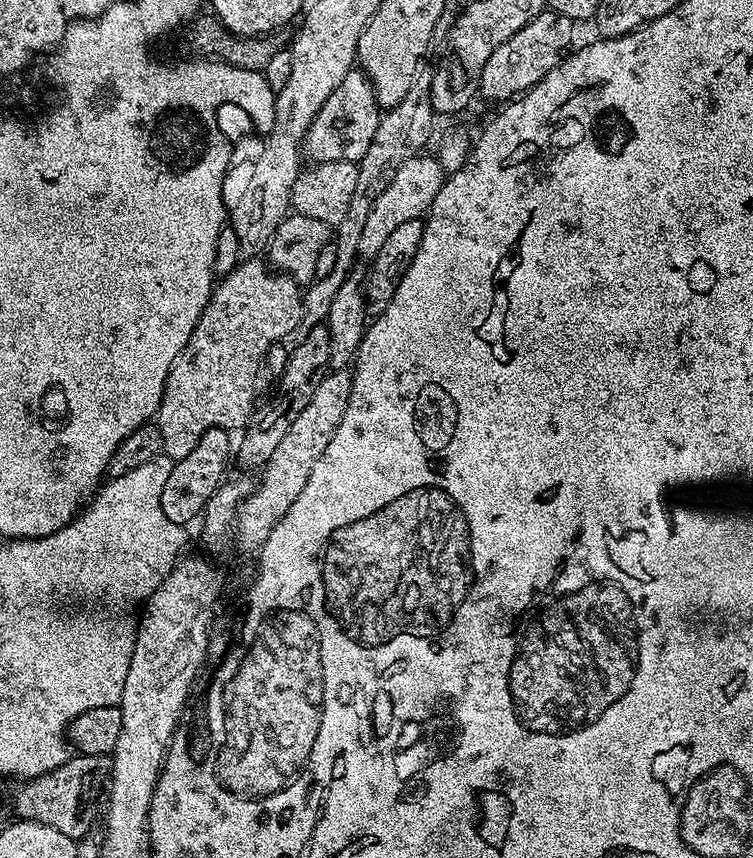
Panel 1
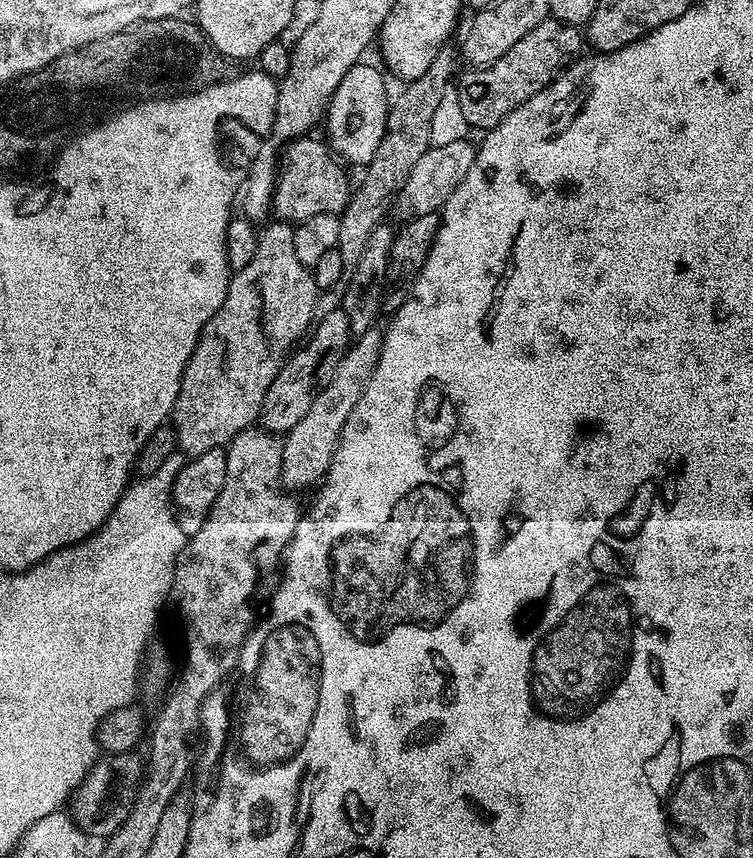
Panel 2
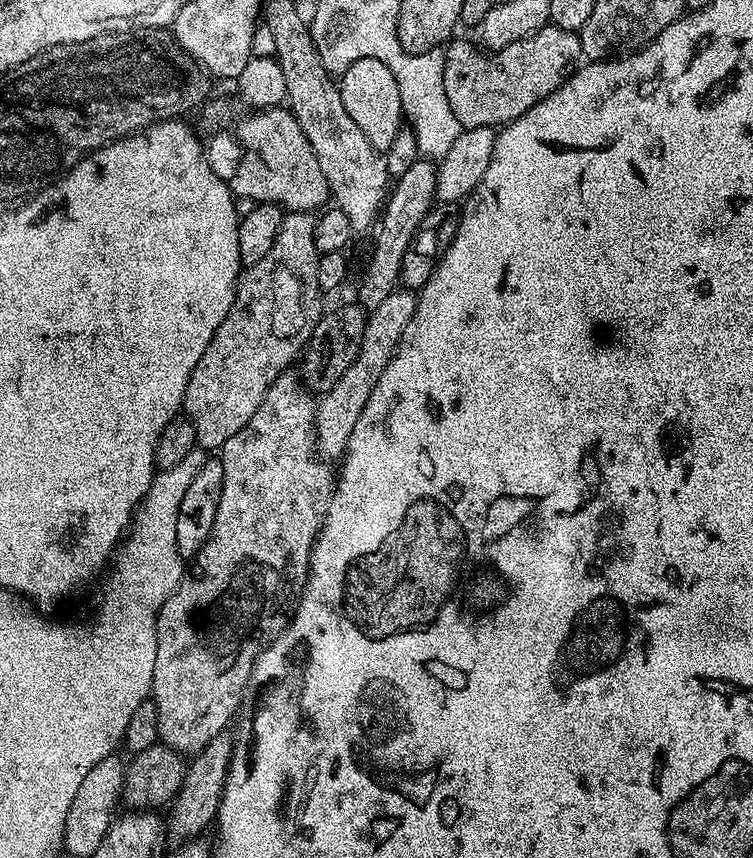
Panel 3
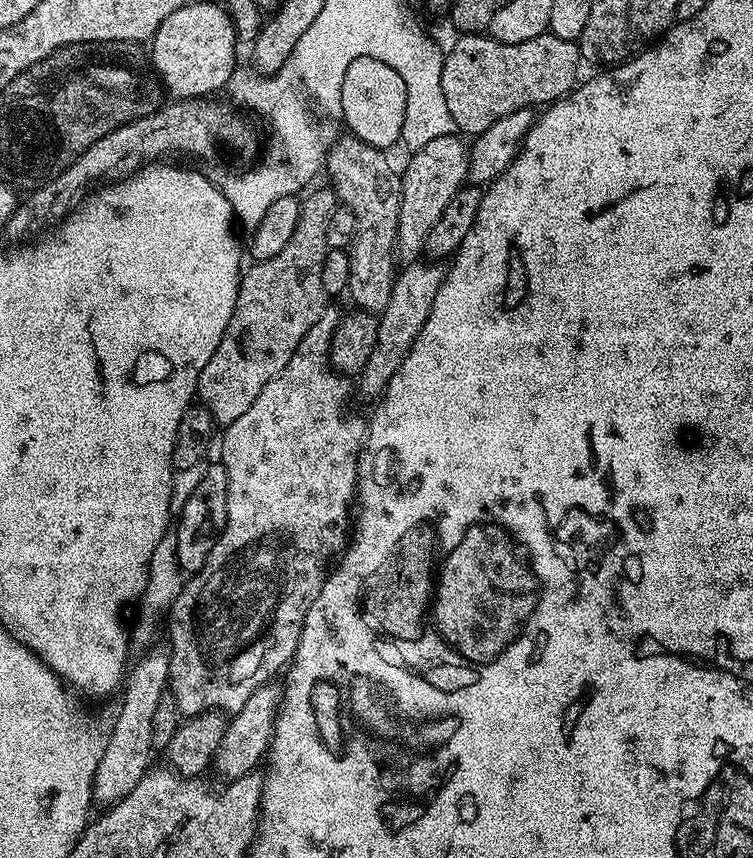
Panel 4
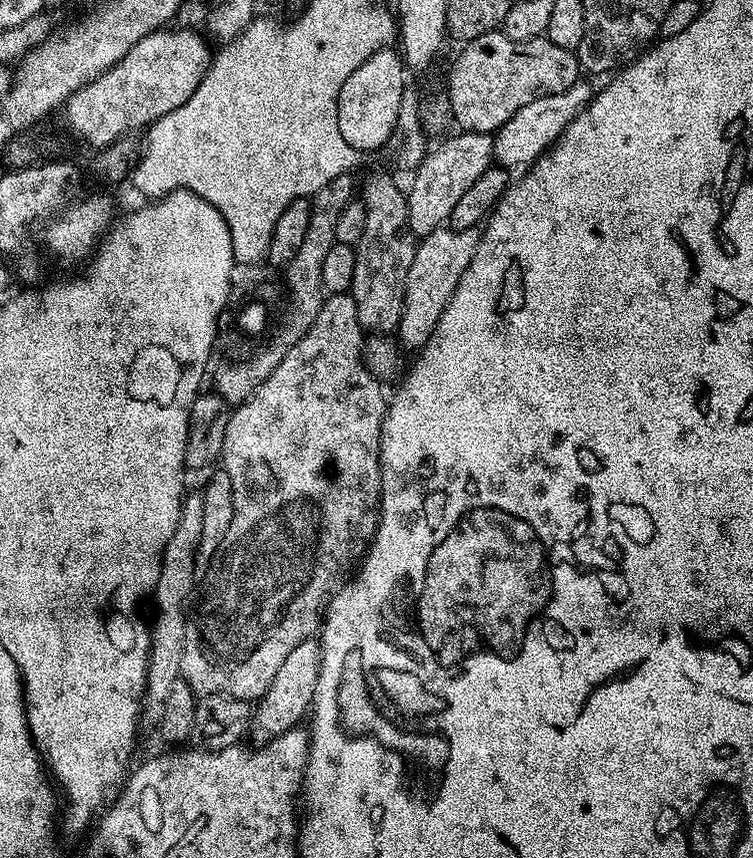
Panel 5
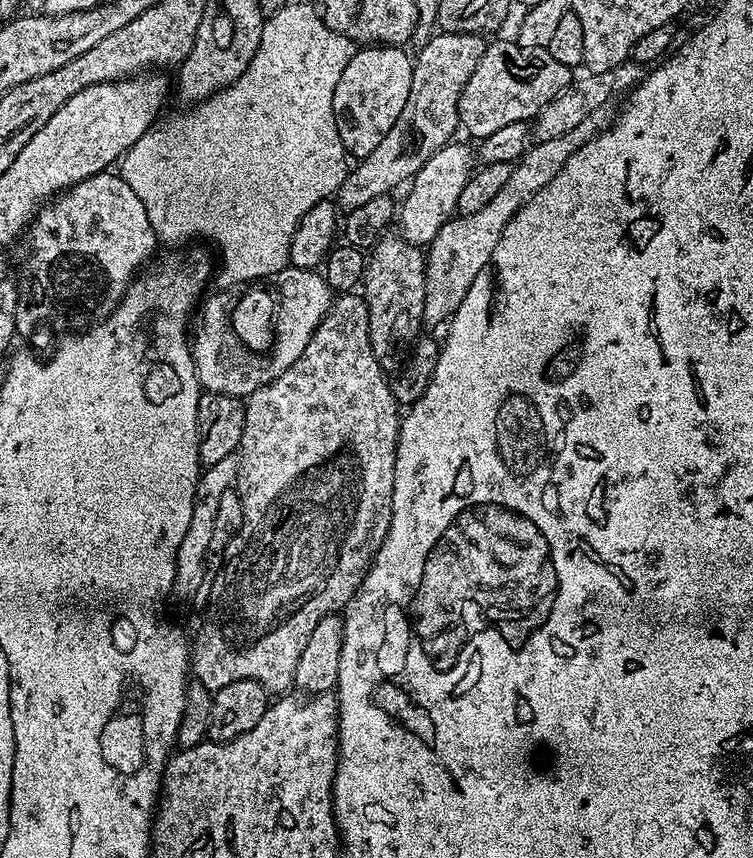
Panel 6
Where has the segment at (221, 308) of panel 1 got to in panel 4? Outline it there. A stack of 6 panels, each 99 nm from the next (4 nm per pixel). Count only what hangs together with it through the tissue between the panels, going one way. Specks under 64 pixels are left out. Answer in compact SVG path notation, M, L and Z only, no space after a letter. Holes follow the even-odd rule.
M313 187L300 201L298 226L294 228L294 238L286 242L286 247L277 256L253 263L251 265L253 268L249 272L247 269L241 275L230 326L226 326L226 334L222 342L218 342L218 350L214 350L210 362L206 362L198 378L196 390L199 403L210 410L217 425L227 426L230 422L242 418L242 414L246 414L246 410L254 406L254 398L262 394L266 382L282 374L286 362L290 362L294 350L298 350L298 342L306 338L306 330L310 330L310 326L314 326L314 322L322 318L326 307L326 297L322 290L322 262L329 249L326 242L326 226L330 222L330 214L338 206L338 199L331 187L315 188Z

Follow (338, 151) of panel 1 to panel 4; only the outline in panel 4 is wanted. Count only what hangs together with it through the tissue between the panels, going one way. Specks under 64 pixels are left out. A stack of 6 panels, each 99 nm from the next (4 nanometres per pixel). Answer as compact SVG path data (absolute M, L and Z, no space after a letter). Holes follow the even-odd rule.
M358 58L350 62L350 70L342 78L342 94L338 111L344 115L348 123L347 131L356 136L364 143L372 147L388 150L396 139L403 137L406 132L406 121L408 118L408 91L406 82L402 82L402 74L392 68L391 63L384 58Z

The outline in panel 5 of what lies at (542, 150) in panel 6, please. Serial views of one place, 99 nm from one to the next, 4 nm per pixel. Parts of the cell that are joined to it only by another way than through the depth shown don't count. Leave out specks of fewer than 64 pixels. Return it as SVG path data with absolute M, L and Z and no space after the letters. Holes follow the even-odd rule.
M445 226L434 230L417 243L409 276L405 282L404 309L398 327L398 340L405 349L423 348L430 334L434 334L434 326L438 326L442 310L446 310L462 274L466 274L466 266L470 266L474 258L480 233L479 227L456 230L451 226Z

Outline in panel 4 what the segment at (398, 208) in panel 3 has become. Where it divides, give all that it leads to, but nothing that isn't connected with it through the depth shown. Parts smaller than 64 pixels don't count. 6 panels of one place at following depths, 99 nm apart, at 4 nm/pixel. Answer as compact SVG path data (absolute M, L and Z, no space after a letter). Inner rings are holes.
M459 135L434 138L426 146L415 149L411 153L408 165L402 168L401 175L401 210L398 212L398 230L395 251L399 259L404 262L412 262L416 255L424 252L424 243L434 230L434 222L442 218L442 210L450 206L450 198L458 194L460 188L465 187L468 180L468 153L467 143L459 140Z

